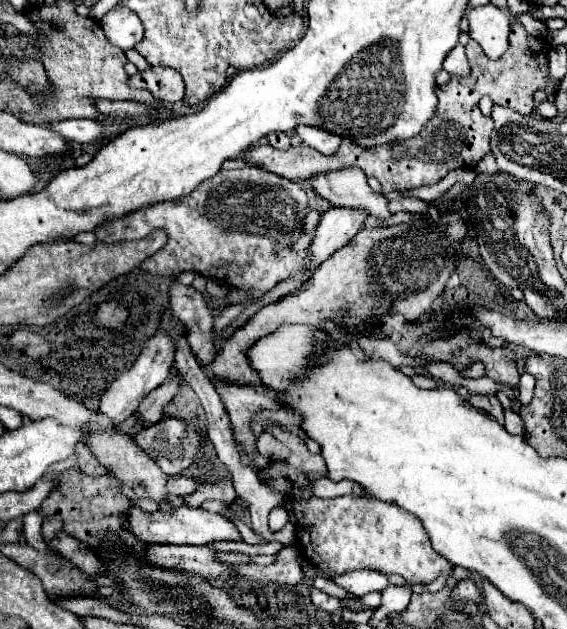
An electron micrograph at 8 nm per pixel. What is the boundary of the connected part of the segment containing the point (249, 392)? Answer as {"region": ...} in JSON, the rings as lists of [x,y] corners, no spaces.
{"region":[[[209,374],[209,378],[215,390],[219,392],[221,402],[225,404],[225,410],[231,418],[235,442],[241,444],[243,452],[251,458],[249,466],[255,472],[259,472],[261,468],[253,462],[257,448],[255,448],[255,434],[251,430],[251,418],[261,410],[279,410],[283,408],[283,405],[277,402],[273,392],[269,390],[257,390],[251,384],[231,384],[213,374]]]}

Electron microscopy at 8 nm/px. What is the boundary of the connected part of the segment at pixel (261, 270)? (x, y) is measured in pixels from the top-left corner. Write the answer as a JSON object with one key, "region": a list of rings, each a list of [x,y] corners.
{"region":[[[245,166],[245,168],[241,168],[241,170],[231,170],[231,172],[229,172],[229,170],[221,170],[217,176],[213,176],[213,180],[205,180],[205,184],[203,184],[203,204],[201,204],[203,210],[201,210],[201,212],[199,212],[197,208],[187,206],[185,202],[175,202],[179,200],[180,199],[174,200],[173,202],[163,202],[163,204],[153,204],[153,206],[149,206],[149,208],[143,208],[143,212],[133,212],[133,214],[129,214],[127,218],[111,220],[109,224],[97,228],[95,236],[97,236],[101,242],[105,242],[105,244],[115,244],[115,242],[139,240],[141,236],[147,236],[147,234],[151,234],[153,230],[161,228],[161,230],[167,232],[169,240],[167,240],[167,244],[161,248],[161,254],[153,254],[153,256],[151,256],[151,262],[143,262],[143,264],[139,266],[143,272],[147,272],[147,274],[159,274],[159,276],[179,276],[181,272],[191,270],[191,272],[197,272],[197,274],[201,272],[201,276],[207,276],[207,278],[217,278],[217,280],[221,280],[223,284],[227,284],[227,286],[231,286],[231,288],[239,288],[239,290],[269,292],[275,284],[279,284],[281,280],[289,278],[289,276],[293,274],[293,270],[297,270],[297,268],[301,266],[303,258],[301,258],[295,250],[291,250],[291,246],[293,246],[293,244],[299,240],[299,236],[303,234],[303,224],[305,224],[305,214],[307,214],[307,208],[309,208],[309,198],[307,198],[307,192],[305,192],[297,182],[291,182],[291,180],[287,180],[287,178],[281,178],[281,176],[273,174],[273,172],[265,172],[265,170],[261,170],[261,168]]]}

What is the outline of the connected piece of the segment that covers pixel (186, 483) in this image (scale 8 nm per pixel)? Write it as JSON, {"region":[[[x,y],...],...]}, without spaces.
{"region":[[[184,476],[169,478],[167,481],[167,491],[175,496],[183,497],[195,491],[197,482]]]}

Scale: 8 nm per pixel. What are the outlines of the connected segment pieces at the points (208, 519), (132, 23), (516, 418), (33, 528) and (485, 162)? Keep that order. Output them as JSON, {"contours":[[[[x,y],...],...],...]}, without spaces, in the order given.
{"contours":[[[[131,506],[127,518],[127,530],[145,544],[205,546],[219,540],[241,540],[239,530],[227,518],[211,514],[203,508],[187,508],[187,506],[173,506],[171,512],[143,512],[139,506]]],[[[117,6],[117,8],[109,10],[101,18],[101,28],[105,30],[105,36],[109,38],[109,42],[123,50],[133,48],[137,42],[143,40],[141,20],[127,6]]],[[[503,410],[503,414],[505,414],[505,430],[509,434],[523,436],[525,434],[525,428],[521,424],[521,416],[517,412],[513,412],[513,410]]],[[[37,510],[23,516],[23,530],[25,530],[27,542],[39,550],[45,550],[47,546],[41,538],[41,524],[43,524],[43,518],[41,518],[41,512],[37,512]]],[[[492,152],[487,153],[477,165],[478,173],[494,174],[498,172],[497,164]]]]}

